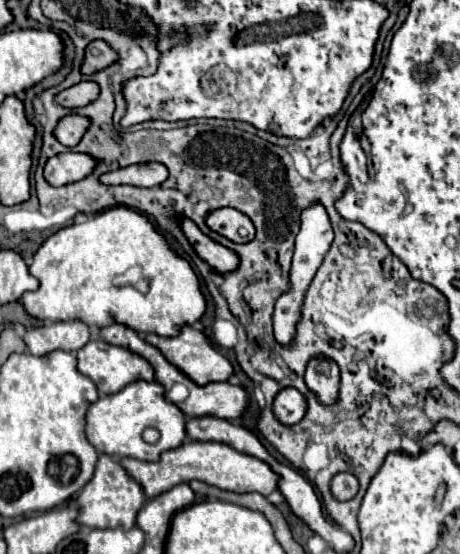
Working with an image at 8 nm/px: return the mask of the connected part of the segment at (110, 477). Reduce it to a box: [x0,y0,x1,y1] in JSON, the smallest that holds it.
[78,454,146,530]

